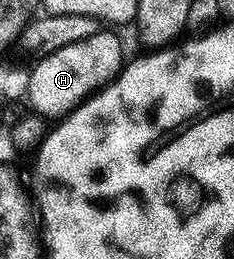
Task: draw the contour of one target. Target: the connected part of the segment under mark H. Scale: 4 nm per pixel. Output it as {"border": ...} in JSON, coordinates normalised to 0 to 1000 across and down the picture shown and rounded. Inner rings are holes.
{"border":[[[423,112],[389,143],[355,143],[355,158],[321,158],[321,174],[269,174],[269,189],[235,189],[235,205],[154,232],[141,274],[132,259],[115,290],[115,398],[162,448],[274,452],[500,301],[543,208],[483,120],[496,116]]]}

